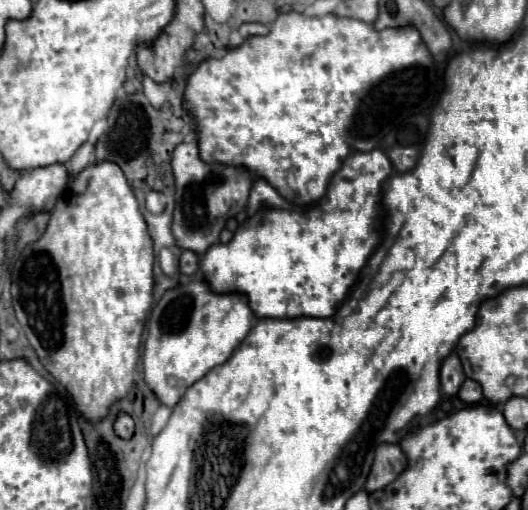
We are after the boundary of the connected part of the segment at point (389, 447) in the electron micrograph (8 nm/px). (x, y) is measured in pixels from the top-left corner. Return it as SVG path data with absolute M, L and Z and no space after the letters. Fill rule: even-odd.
M380 444L376 448L376 460L372 464L372 470L370 470L370 476L366 480L364 490L368 494L382 490L396 476L400 476L400 472L404 468L406 468L406 458L404 458L400 446L398 444Z

